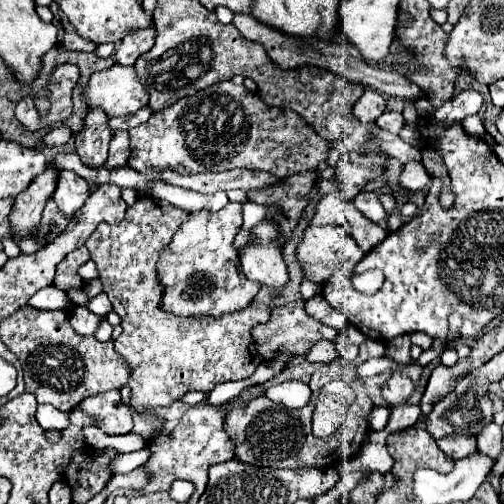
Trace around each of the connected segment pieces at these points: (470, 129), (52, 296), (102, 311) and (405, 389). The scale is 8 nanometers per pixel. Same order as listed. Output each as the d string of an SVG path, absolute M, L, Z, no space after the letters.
M468 116L468 118L462 122L462 126L464 126L464 130L466 130L468 134L478 134L478 138L482 138L482 136L486 134L484 124L482 124L482 120L480 120L478 116Z
M48 286L48 288L42 288L40 292L36 292L30 300L28 300L30 306L38 308L38 310L64 310L66 306L74 306L72 300L68 298L68 294L64 290L58 290L56 286Z
M100 294L100 296L92 298L92 300L88 300L88 302L86 302L86 306L90 308L90 312L98 314L100 318L104 318L108 312L112 312L112 304L110 304L108 296L104 296L104 294Z
M392 372L392 376L386 380L386 384L382 386L382 398L390 404L390 406L400 406L406 404L408 398L414 392L414 384L412 380L402 374L402 372Z

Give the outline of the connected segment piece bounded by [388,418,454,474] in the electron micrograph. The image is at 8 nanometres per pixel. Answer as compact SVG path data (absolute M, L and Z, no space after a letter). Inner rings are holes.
M422 418L416 426L400 434L392 434L388 438L388 452L394 458L392 474L414 474L418 468L432 468L448 474L454 466L454 460L448 458L436 446L436 440L424 430Z

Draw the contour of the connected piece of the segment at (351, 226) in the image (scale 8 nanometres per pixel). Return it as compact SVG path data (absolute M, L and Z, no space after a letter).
M340 192L326 194L316 204L312 224L340 224L358 242L364 254L368 254L376 244L380 244L388 236L382 226L376 226L374 222L366 220L366 216L358 212L356 206Z

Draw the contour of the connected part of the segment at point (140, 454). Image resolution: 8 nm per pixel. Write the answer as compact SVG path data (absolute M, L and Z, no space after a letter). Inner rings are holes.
M146 444L142 450L136 450L136 452L130 452L130 454L120 454L116 458L116 462L112 462L110 466L114 468L114 474L122 474L122 472L130 472L142 464L146 464L150 460L150 446Z

